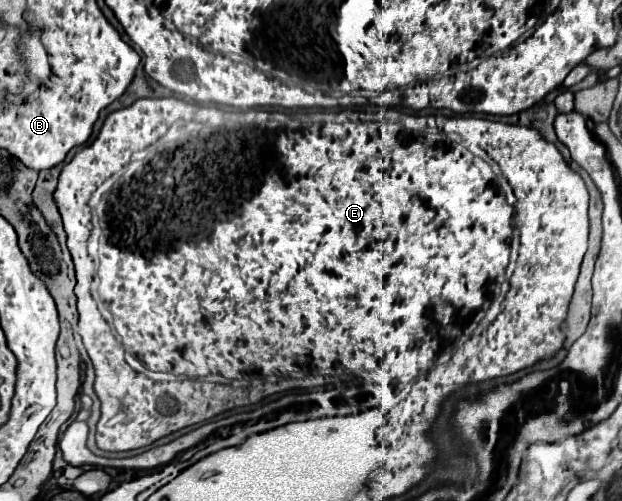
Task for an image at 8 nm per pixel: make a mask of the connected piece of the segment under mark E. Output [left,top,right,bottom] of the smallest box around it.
[54,97,590,481]

